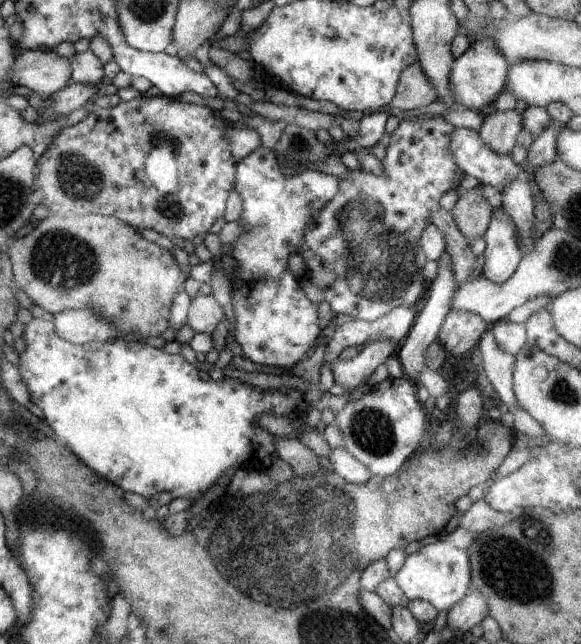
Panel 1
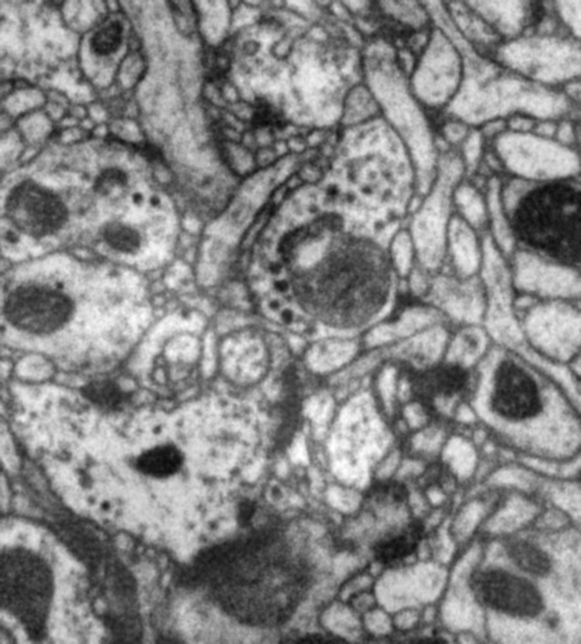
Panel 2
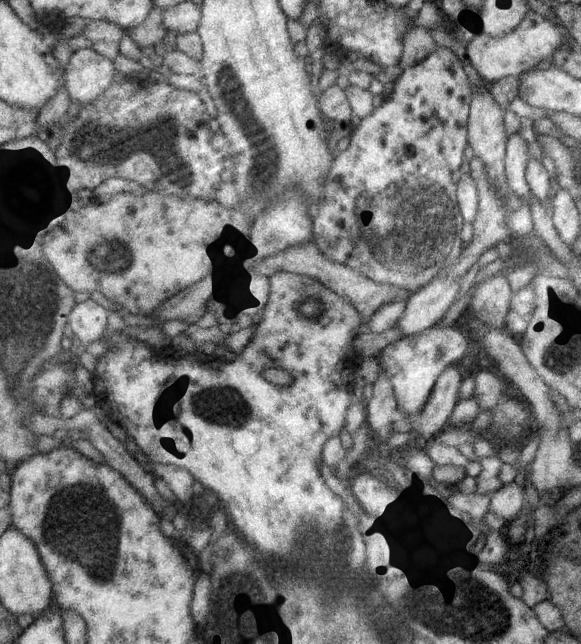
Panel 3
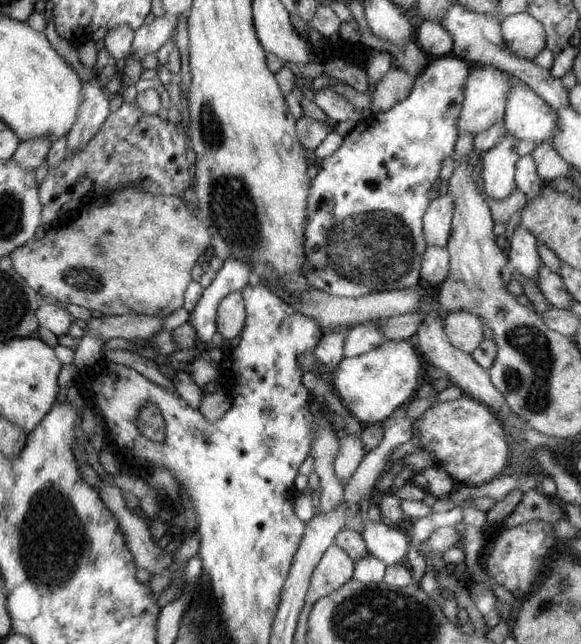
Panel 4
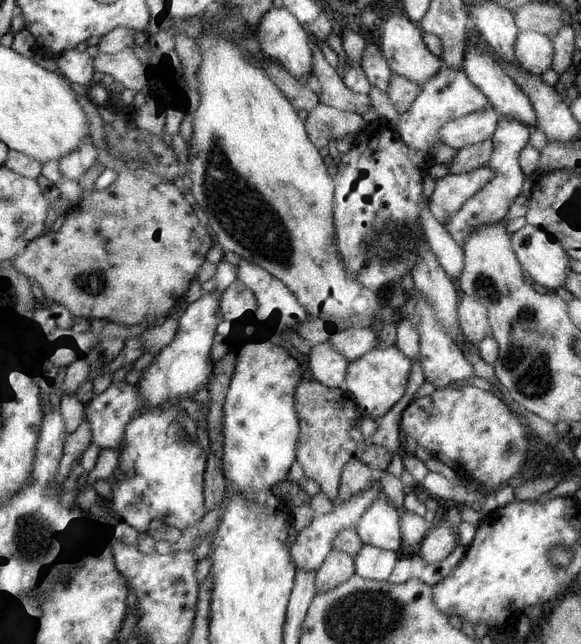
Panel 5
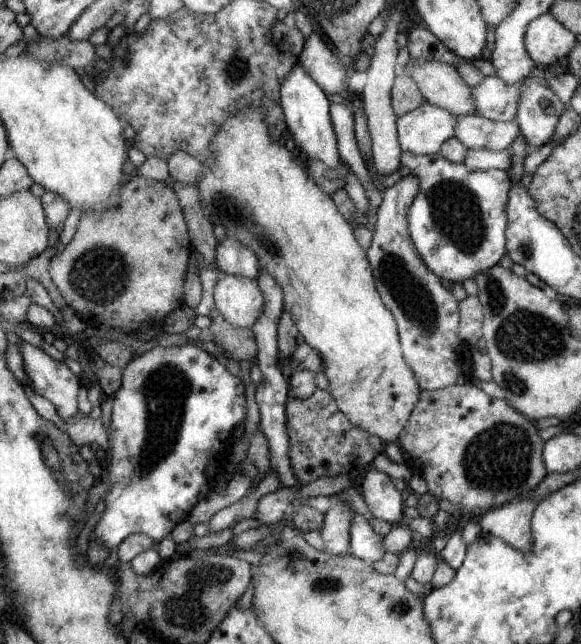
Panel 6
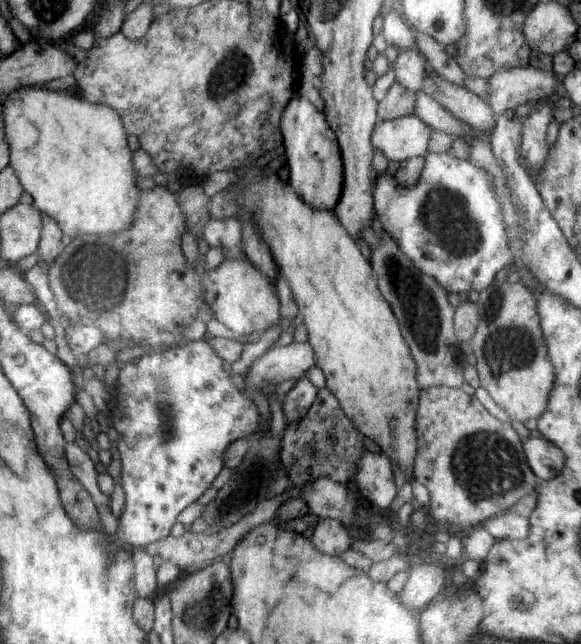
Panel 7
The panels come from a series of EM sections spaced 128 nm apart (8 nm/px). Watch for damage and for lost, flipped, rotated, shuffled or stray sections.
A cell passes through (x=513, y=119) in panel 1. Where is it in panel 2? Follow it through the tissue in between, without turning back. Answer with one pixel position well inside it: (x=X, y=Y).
(x=428, y=230)

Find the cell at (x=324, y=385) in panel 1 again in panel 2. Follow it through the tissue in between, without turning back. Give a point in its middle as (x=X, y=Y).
(x=322, y=358)

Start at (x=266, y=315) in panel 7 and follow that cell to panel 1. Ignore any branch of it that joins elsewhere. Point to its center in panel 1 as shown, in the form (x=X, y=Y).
(x=206, y=316)

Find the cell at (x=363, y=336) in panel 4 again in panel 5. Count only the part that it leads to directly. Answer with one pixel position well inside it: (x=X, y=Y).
(x=353, y=343)

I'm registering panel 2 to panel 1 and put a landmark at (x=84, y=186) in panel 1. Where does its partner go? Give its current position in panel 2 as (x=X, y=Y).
(x=42, y=226)

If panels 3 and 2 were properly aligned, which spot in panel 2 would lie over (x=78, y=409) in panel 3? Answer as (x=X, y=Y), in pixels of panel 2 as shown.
(x=16, y=466)

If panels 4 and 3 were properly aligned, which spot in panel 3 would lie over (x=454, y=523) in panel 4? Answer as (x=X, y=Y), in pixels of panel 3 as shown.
(x=497, y=499)

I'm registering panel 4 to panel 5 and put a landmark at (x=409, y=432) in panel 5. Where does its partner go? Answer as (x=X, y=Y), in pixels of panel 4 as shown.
(x=399, y=436)

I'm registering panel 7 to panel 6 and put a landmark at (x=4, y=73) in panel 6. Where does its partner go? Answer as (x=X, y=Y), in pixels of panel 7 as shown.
(x=0, y=84)

